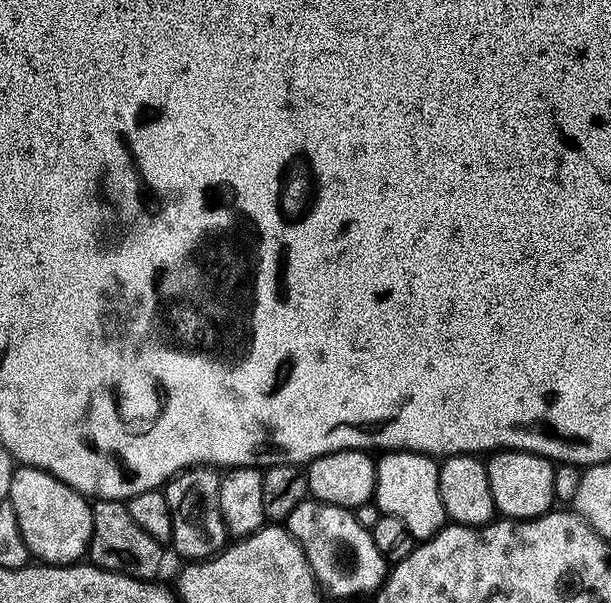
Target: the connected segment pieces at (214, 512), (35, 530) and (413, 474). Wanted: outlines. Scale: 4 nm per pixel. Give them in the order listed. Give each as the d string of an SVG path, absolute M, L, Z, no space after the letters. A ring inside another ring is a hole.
M212 466L185 468L176 473L162 489L173 522L170 548L178 555L185 556L185 561L206 560L221 551L229 539L220 509L220 478L221 473Z
M20 466L15 469L10 478L10 490L8 491L7 504L14 506L14 515L18 517L18 527L22 530L22 538L26 538L26 546L29 553L37 561L46 564L74 564L83 561L89 555L89 548L91 546L92 538L92 504L80 492L76 492L70 486L66 486L66 482L62 482L58 478L54 478L46 470L38 470L37 468L29 468L27 466Z
M385 452L376 460L376 494L374 504L377 504L388 516L393 516L410 535L413 541L428 540L434 533L440 531L446 523L442 494L438 494L439 463L433 457L421 452Z

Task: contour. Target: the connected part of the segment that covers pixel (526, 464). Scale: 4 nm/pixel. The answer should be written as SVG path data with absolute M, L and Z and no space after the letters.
M506 448L498 452L491 453L486 460L488 466L488 477L490 478L490 494L494 494L494 506L501 517L510 520L537 520L539 516L545 516L553 511L557 503L554 494L554 474L556 469L553 461L539 456L533 452L523 452Z

